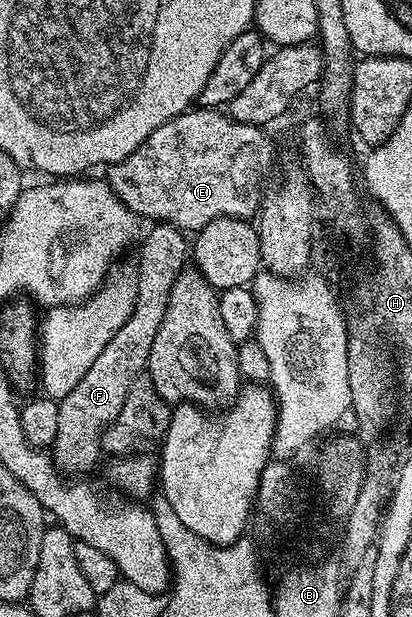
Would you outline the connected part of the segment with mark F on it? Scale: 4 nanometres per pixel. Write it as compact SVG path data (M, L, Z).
M167 224L153 225L153 230L148 235L143 235L144 243L140 246L140 267L136 270L134 285L136 288L136 303L130 312L130 320L110 336L110 344L98 352L94 364L90 364L86 376L78 380L78 385L64 398L59 399L58 408L58 434L54 436L54 444L50 447L53 462L57 470L65 476L84 476L87 470L96 466L96 461L102 458L100 441L104 430L122 412L126 404L126 396L130 392L130 384L139 374L145 373L150 348L154 344L154 336L158 336L158 328L162 328L162 316L166 316L166 304L170 300L170 290L174 288L174 280L182 273L190 262L190 238L185 231L176 226Z

